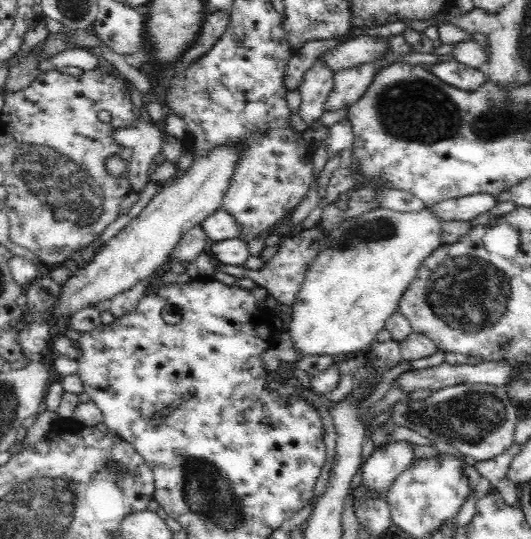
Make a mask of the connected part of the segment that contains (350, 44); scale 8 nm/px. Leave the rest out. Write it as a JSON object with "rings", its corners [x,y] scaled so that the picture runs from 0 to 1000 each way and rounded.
{"rings":[[[678,67],[635,83],[625,95],[616,95],[601,108],[606,108],[612,121],[633,134],[638,128],[657,128],[680,117],[695,117],[718,106],[729,91],[734,93],[727,72]]]}

